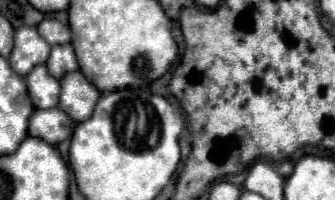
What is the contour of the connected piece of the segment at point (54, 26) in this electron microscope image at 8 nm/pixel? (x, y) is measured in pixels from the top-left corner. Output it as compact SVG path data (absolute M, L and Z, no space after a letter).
M44 18L36 30L40 32L40 36L44 36L44 40L48 40L48 44L66 44L70 42L70 28L62 22L58 22L56 18Z

